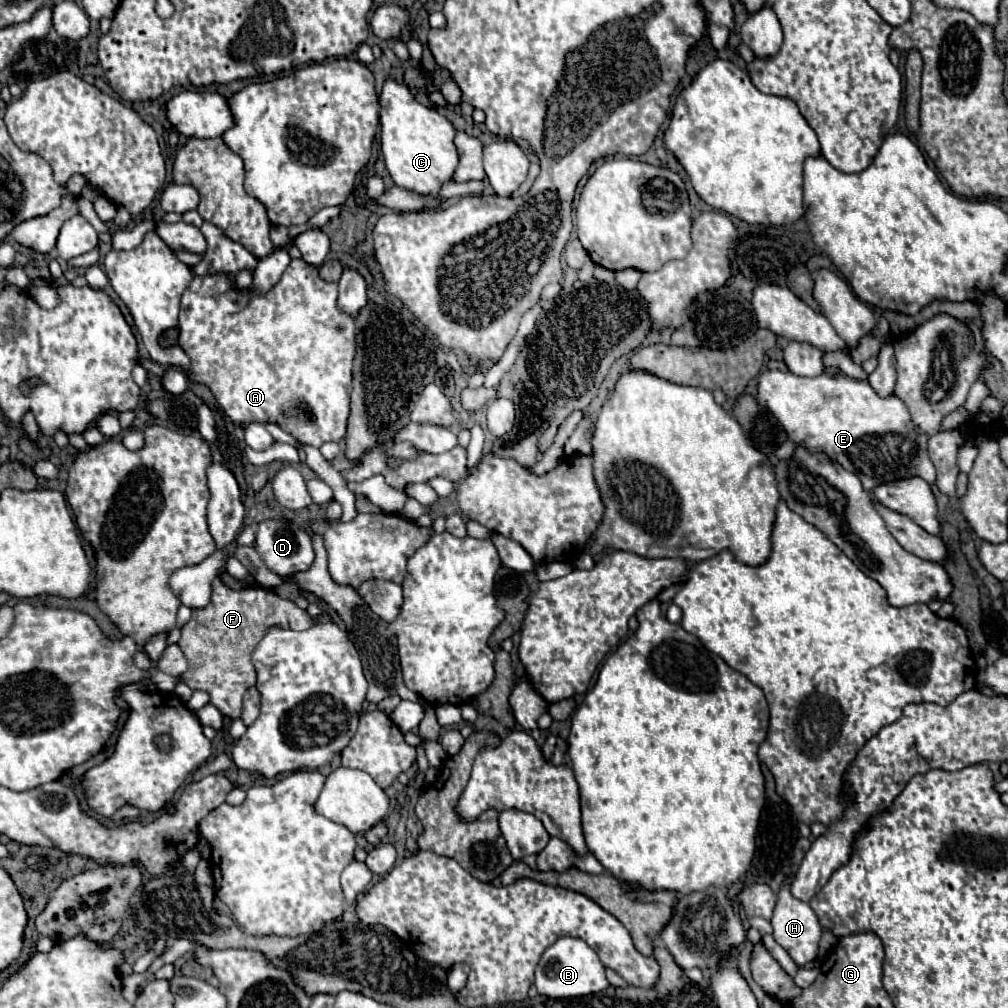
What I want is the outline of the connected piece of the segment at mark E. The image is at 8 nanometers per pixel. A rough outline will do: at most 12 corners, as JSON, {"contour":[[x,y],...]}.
{"contour":[[768,370],[758,402],[866,490],[936,482],[896,394]]}

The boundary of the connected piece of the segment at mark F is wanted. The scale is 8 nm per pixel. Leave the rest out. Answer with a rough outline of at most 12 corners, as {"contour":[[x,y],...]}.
{"contour":[[216,578],[178,646],[182,682],[238,718],[250,656],[272,626],[308,630],[294,602]]}

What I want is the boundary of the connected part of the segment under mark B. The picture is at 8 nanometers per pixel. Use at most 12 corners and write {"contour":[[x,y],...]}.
{"contour":[[558,938],[536,966],[538,994],[574,998],[610,986],[598,954]]}

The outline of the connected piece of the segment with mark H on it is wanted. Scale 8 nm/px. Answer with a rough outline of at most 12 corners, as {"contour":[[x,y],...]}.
{"contour":[[794,846],[792,870],[772,916],[774,940],[804,968],[818,954],[822,928],[812,908],[790,894],[810,848]]}

